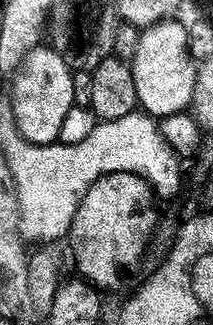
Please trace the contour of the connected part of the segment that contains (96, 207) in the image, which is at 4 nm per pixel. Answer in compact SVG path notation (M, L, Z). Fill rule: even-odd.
M126 171L103 175L94 181L91 189L87 189L83 201L79 201L67 236L67 243L73 246L73 259L77 262L76 274L80 278L89 280L98 289L106 289L105 287L119 286L121 278L132 267L133 270L140 268L159 220L159 213L157 213L156 205L153 204L153 199L155 200L153 188L144 179Z

